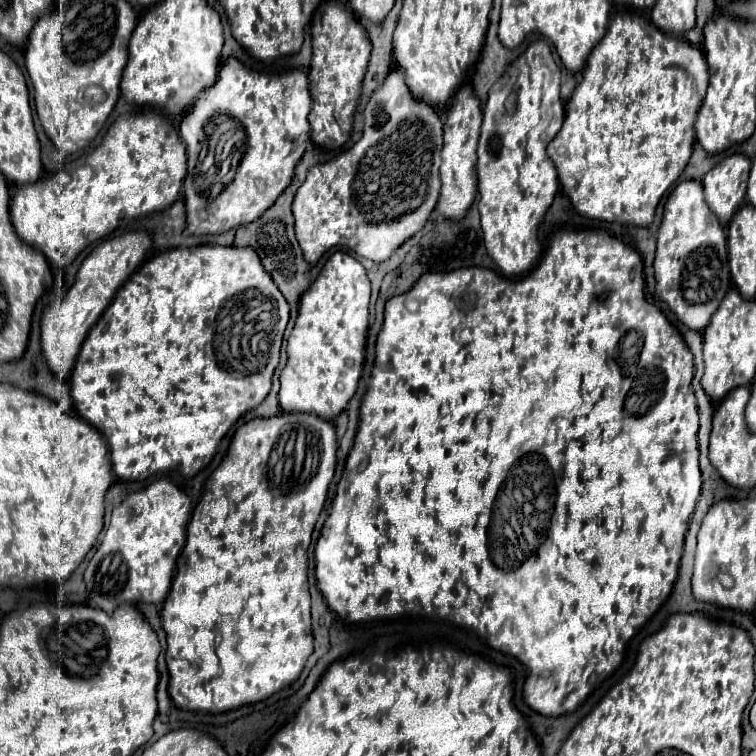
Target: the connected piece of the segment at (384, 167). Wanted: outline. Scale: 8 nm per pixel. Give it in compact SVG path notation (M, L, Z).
M392 68L382 86L378 86L366 108L362 138L340 156L312 166L304 184L298 188L292 214L296 218L296 238L304 260L316 264L320 256L332 248L348 248L358 256L374 262L388 260L390 254L412 238L428 220L440 196L440 150L442 150L442 120L438 112L412 96L406 86L404 70Z

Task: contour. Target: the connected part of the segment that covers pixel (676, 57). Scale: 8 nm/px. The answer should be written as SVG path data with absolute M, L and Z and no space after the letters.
M622 10L618 12L610 24L608 24L608 32L604 34L604 38L592 48L586 66L582 70L582 80L576 86L576 90L572 92L570 100L566 102L566 116L564 116L564 124L560 128L560 132L550 140L546 152L552 158L556 170L558 170L558 180L562 184L562 190L568 194L568 198L572 200L574 208L586 216L586 218L594 218L594 220L604 220L604 222L620 222L620 224L634 224L634 226L648 226L654 218L656 206L660 202L660 198L664 196L664 192L678 180L678 176L682 174L690 154L692 154L692 146L694 146L694 118L698 114L698 108L704 100L706 88L708 88L708 66L706 66L706 58L702 54L700 48L688 44L682 38L674 38L672 34L664 34L662 30L658 30L656 26L652 26L652 22L648 20L646 14L636 12L636 10Z

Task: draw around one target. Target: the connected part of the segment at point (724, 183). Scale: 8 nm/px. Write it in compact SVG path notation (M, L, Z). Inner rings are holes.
M732 154L718 162L702 180L706 202L724 226L744 204L750 166L748 156Z

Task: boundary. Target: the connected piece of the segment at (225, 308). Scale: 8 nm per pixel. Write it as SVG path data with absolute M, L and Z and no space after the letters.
M210 244L194 246L194 248L172 248L172 250L158 252L148 262L144 262L132 274L132 278L128 278L128 282L118 290L114 302L108 306L108 310L104 310L100 320L86 336L70 378L74 408L86 422L92 422L92 426L96 426L106 436L114 474L122 480L146 480L154 474L168 472L168 470L178 470L182 476L196 476L212 460L220 440L226 436L230 426L244 412L260 406L268 396L272 386L272 374L280 360L280 346L282 346L284 328L288 324L288 316L290 310L284 296L272 282L270 274L262 268L260 258L254 254L252 248L236 248L236 246L226 248L226 246L210 246Z

